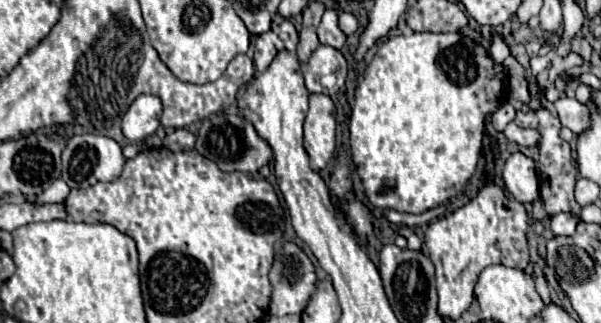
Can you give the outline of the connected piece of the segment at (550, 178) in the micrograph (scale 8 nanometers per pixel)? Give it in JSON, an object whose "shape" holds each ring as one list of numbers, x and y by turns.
{"shape":[[510,101,518,115,514,119,514,123,518,127,532,127,540,133,540,159,538,159,538,179,540,179,540,197,542,197,542,203,544,203,544,209,546,209,546,215,552,217,560,211,568,211,568,213,574,213,580,221,581,207,576,203,574,199,574,185,576,185,576,167,572,163,572,153,570,153,570,145,560,137,560,121,558,117,550,115,546,109,540,109,538,113,534,111,522,111,522,107,526,105,526,101]]}

